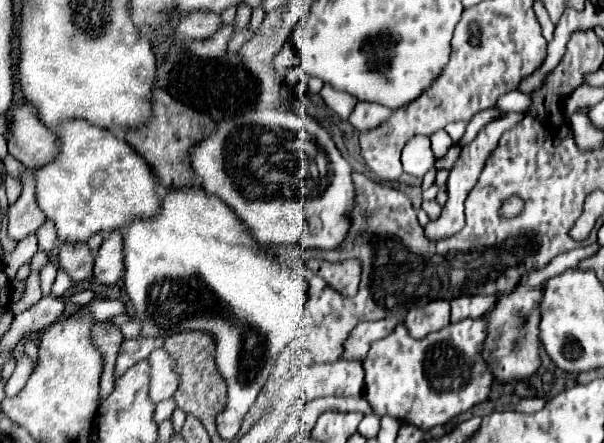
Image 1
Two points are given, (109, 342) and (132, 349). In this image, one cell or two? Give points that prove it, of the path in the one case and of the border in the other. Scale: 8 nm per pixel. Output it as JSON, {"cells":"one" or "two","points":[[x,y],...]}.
{"cells":"two","points":[[116,378],[114,376],[115,363],[122,342],[125,339]]}

